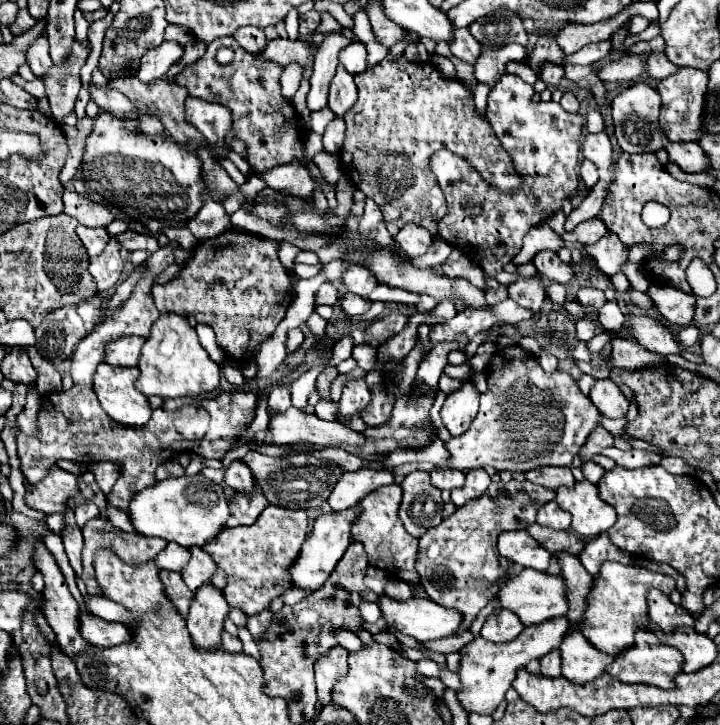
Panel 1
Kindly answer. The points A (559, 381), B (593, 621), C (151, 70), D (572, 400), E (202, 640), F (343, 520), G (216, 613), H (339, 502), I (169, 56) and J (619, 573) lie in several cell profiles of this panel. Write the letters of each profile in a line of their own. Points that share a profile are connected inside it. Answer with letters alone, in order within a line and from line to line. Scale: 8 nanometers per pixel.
A D
B J
C I
E G
F
H

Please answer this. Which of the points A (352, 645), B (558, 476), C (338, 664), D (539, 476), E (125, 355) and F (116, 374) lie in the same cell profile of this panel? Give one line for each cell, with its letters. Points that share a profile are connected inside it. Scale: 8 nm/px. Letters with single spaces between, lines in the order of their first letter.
A
B D
C
E
F

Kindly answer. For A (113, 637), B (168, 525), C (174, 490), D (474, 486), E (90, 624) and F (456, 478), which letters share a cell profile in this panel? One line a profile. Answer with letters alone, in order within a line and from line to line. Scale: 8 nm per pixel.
A E
B C
D
F

